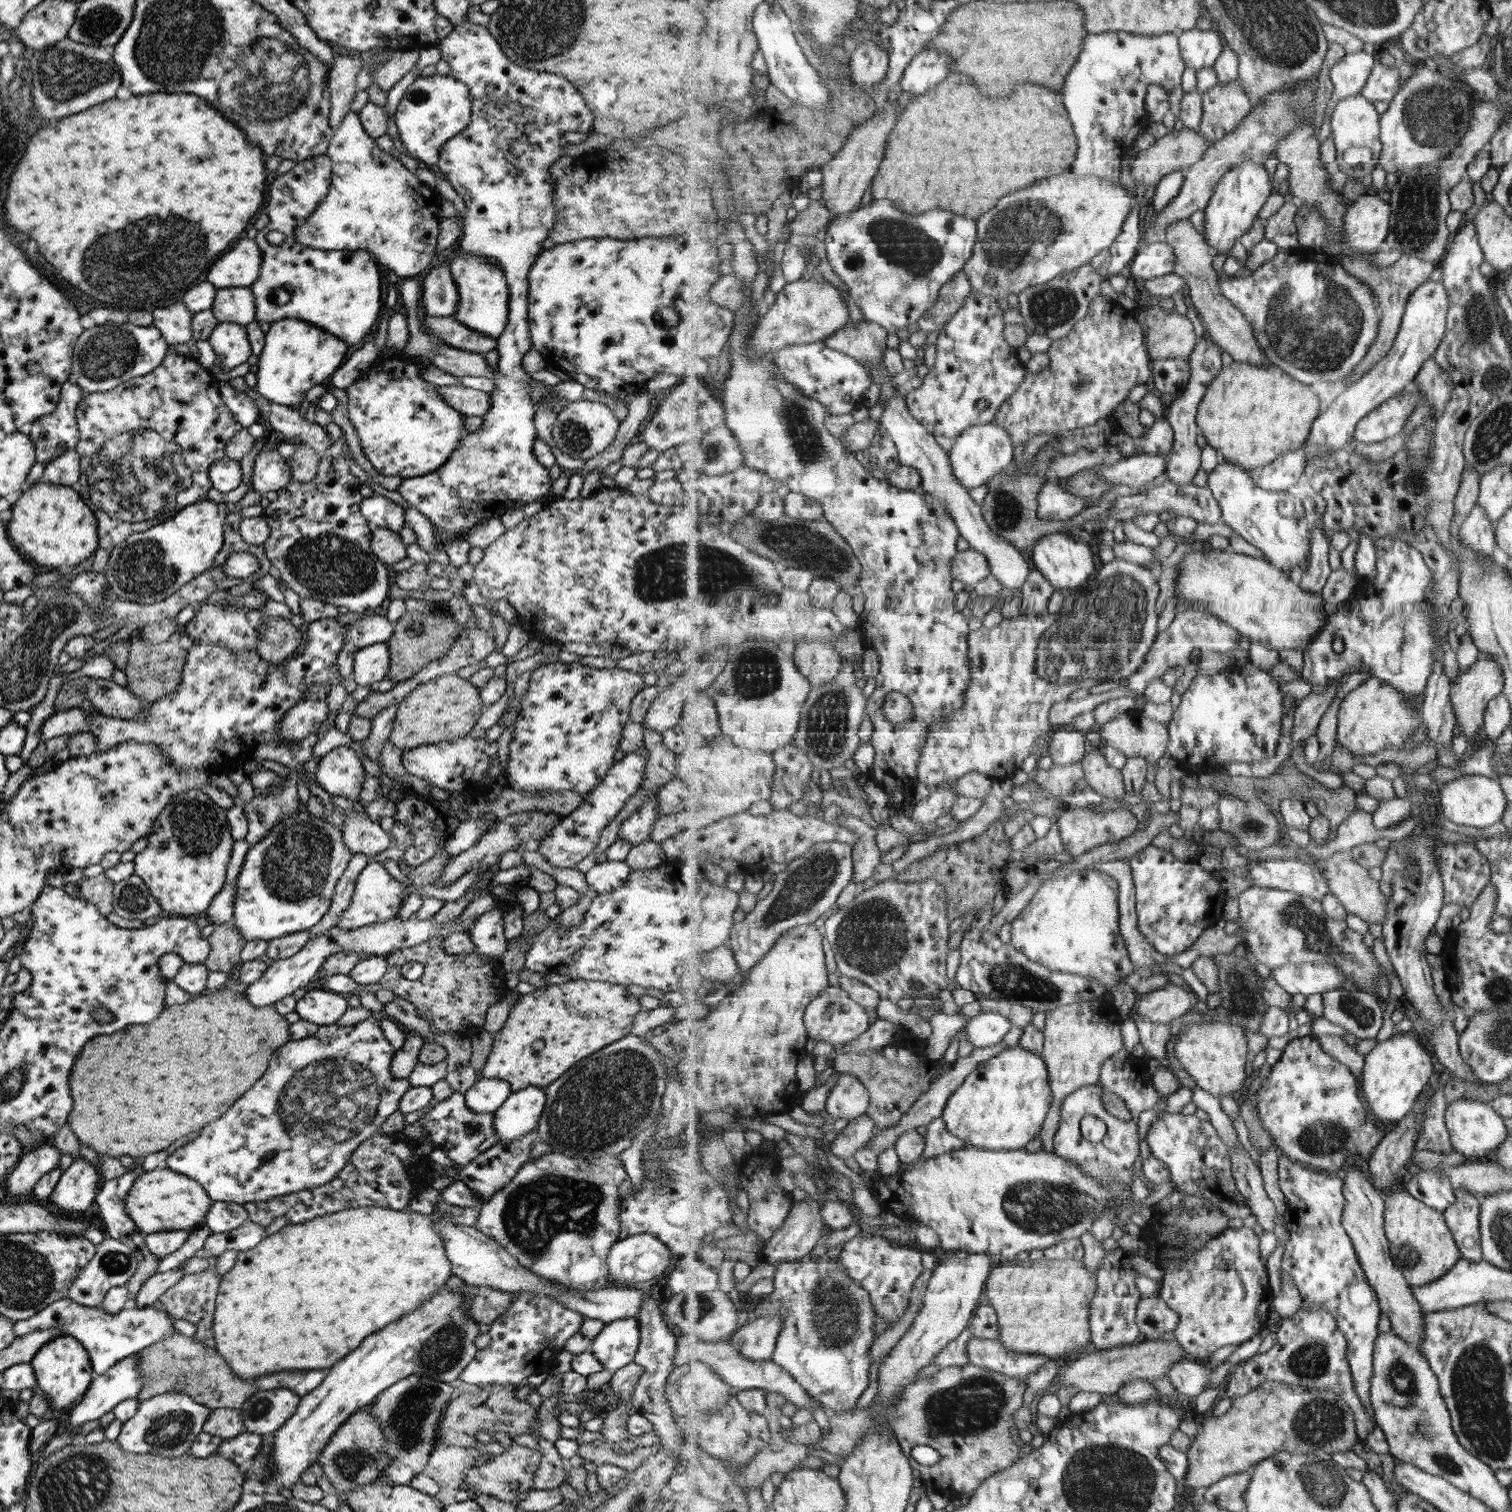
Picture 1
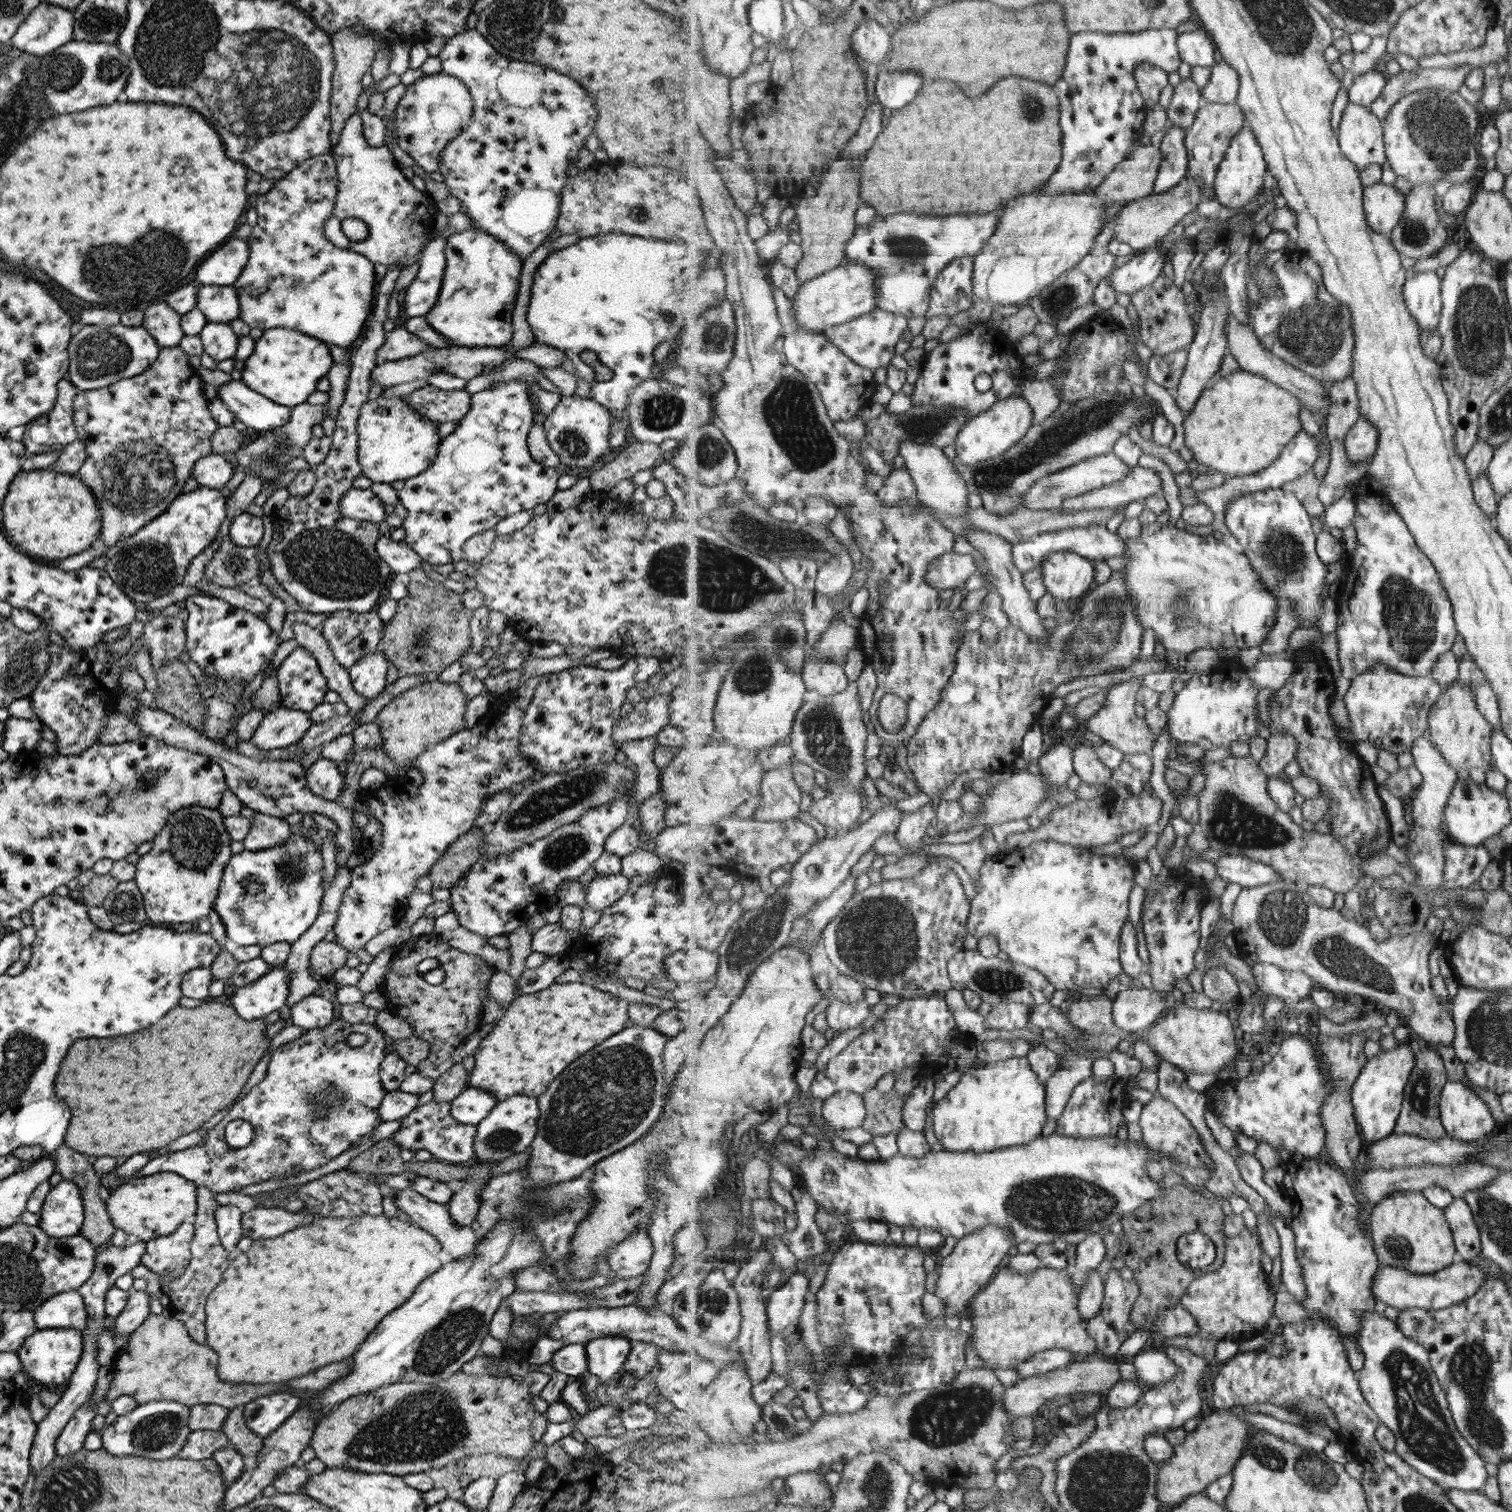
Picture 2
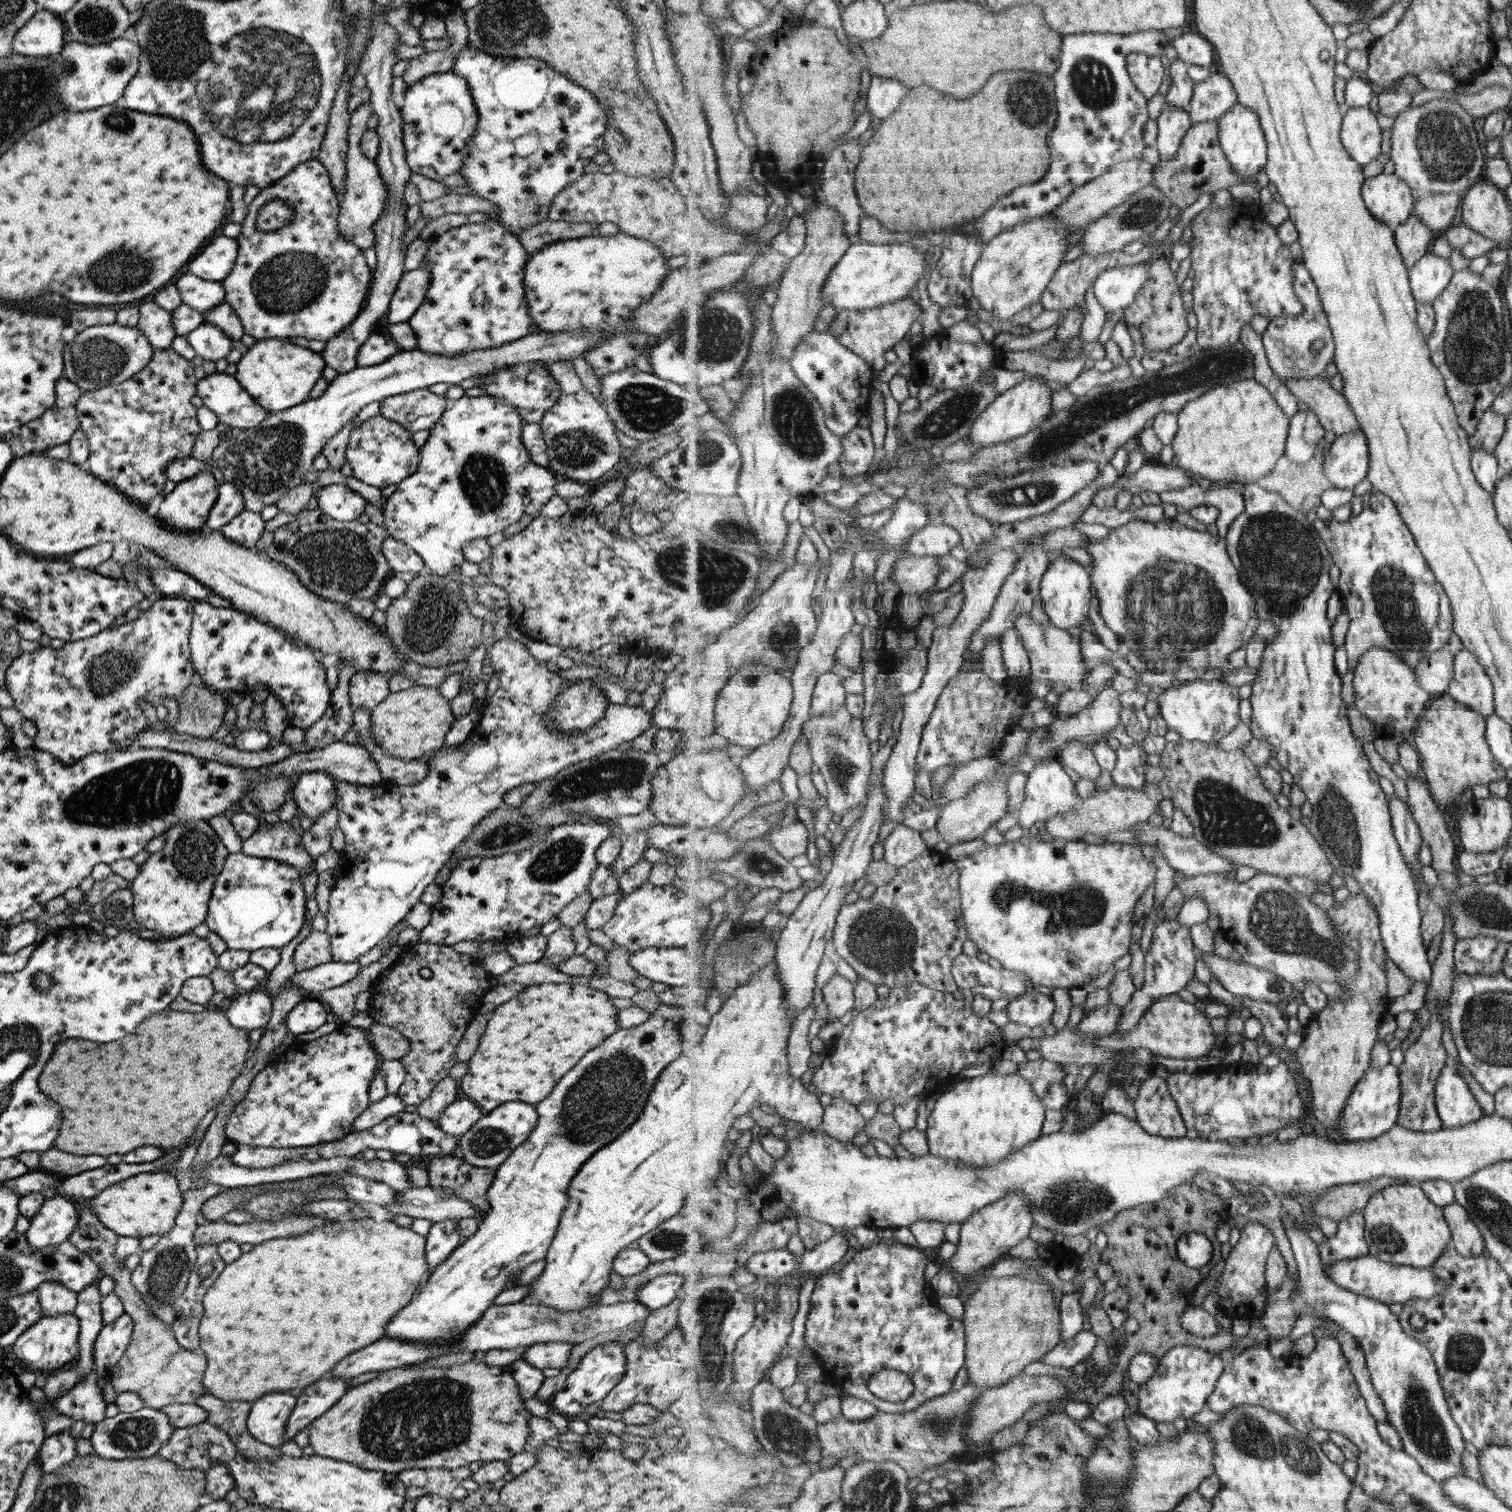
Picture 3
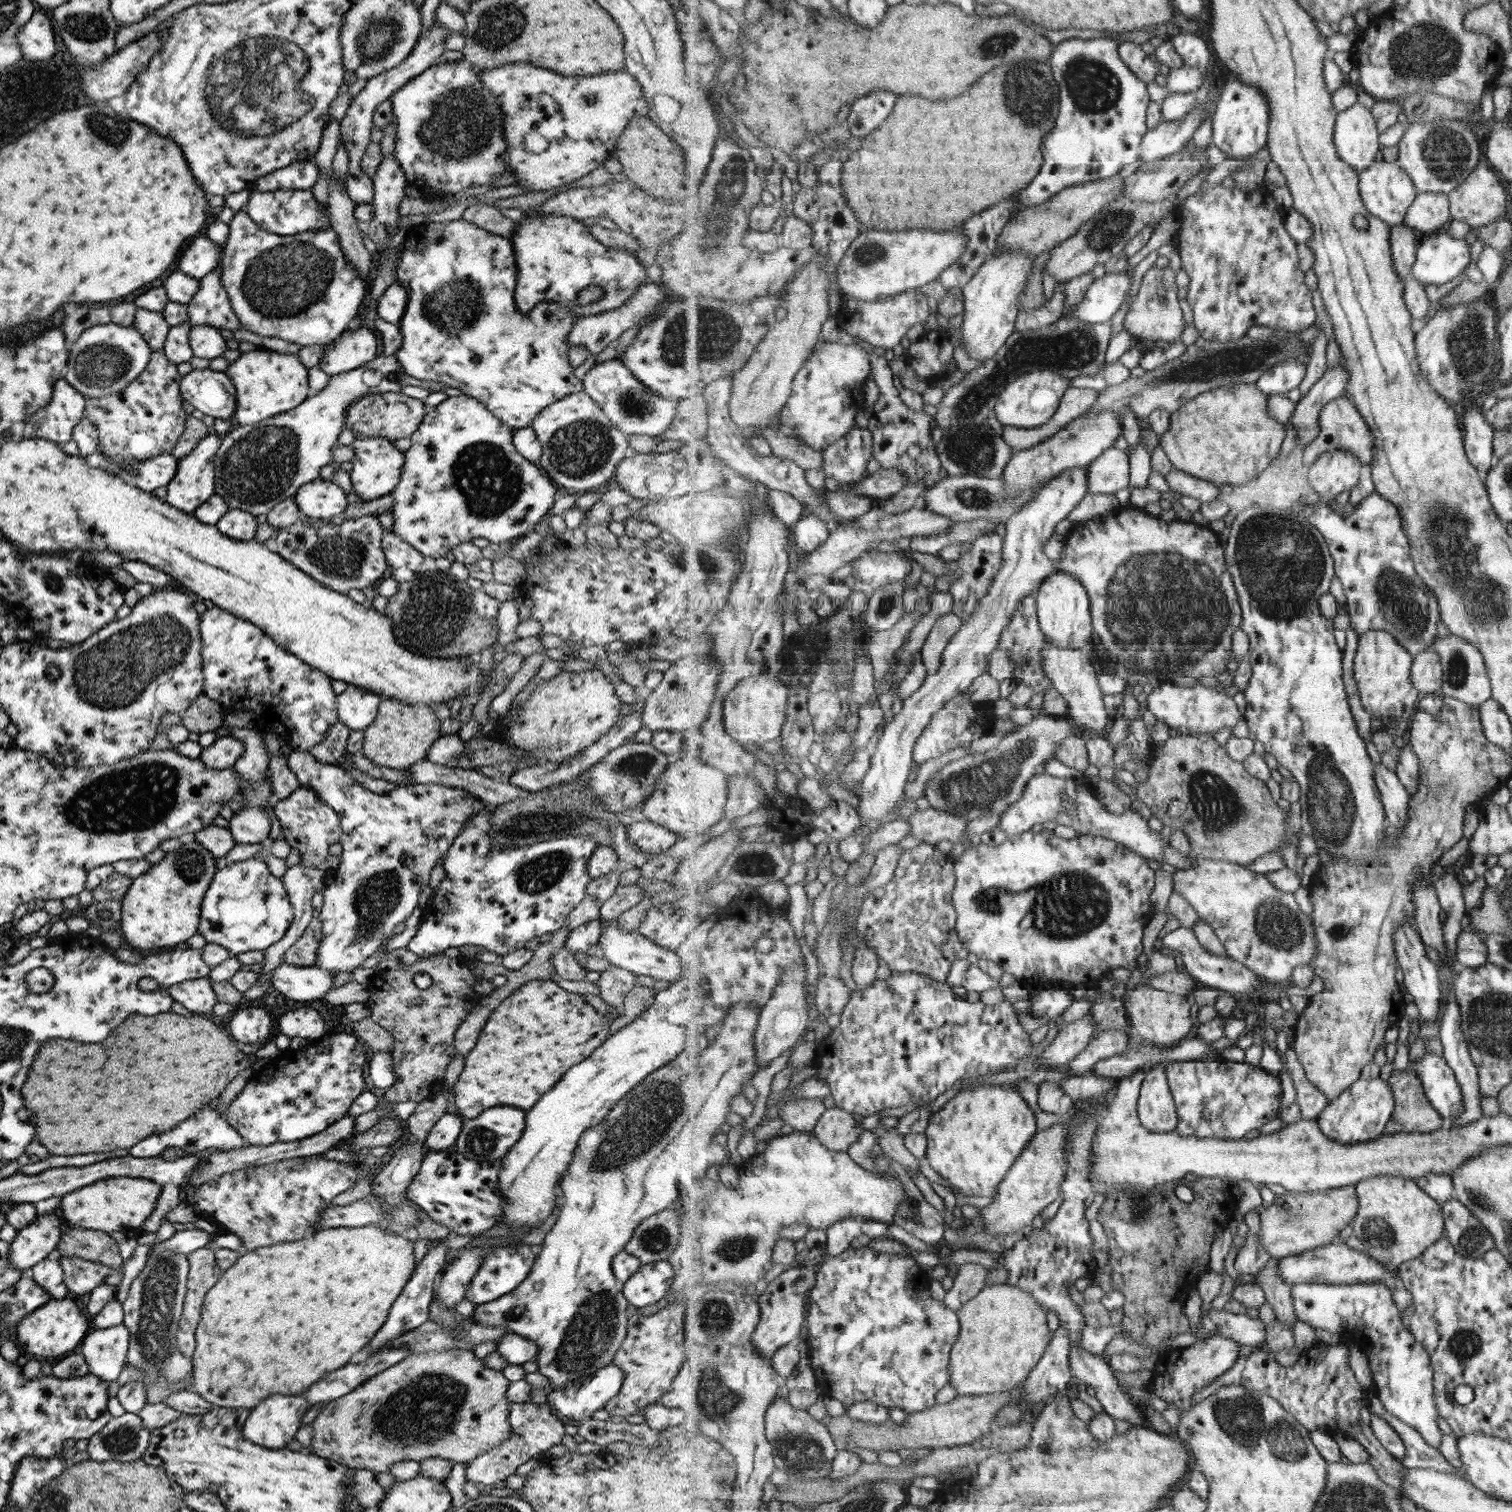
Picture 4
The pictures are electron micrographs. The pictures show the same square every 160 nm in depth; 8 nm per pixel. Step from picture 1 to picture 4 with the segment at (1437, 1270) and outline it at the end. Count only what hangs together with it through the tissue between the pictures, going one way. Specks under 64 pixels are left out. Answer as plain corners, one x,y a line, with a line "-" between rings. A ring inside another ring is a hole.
1384,1174
1363,1179
1356,1184
1356,1191
1360,1198
1359,1212
1351,1228
1367,1252
1379,1262
1399,1267
1421,1256
1445,1235
1446,1216
1442,1205
1411,1177

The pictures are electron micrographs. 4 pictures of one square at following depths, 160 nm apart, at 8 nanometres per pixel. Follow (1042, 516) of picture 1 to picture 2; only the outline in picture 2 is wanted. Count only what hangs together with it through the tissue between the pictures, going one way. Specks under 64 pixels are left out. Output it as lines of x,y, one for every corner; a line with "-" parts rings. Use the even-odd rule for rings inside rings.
1135,466
1125,480
1076,498
1065,499
1061,509
1063,512
1083,509
1119,509
1119,507
1126,507
1130,502
1144,502
1151,496
1160,496
1162,493
1163,478
1157,474
1157,470

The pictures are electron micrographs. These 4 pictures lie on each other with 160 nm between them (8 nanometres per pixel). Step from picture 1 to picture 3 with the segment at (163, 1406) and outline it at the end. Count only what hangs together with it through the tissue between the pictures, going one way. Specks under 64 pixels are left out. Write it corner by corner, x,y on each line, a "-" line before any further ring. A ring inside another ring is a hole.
145,1406
131,1413
118,1413
113,1418
105,1418
94,1425
95,1430
93,1430
89,1441
91,1441
93,1452
99,1458
104,1458
105,1460
153,1456
167,1442
171,1432
175,1430
169,1424
167,1415
159,1412
157,1409

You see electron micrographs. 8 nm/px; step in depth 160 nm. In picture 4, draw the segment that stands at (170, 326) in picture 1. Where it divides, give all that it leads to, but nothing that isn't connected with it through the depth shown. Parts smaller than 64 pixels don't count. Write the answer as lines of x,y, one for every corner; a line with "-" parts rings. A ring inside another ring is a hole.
136,307
131,326
143,337
151,352
162,352
162,344
170,326
161,313

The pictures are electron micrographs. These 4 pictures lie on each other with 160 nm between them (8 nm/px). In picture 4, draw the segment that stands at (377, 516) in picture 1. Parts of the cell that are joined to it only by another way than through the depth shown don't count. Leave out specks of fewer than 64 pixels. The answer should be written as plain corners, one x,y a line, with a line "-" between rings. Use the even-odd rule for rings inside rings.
320,478
297,488
292,497
301,517
311,520
339,516
347,506
343,490

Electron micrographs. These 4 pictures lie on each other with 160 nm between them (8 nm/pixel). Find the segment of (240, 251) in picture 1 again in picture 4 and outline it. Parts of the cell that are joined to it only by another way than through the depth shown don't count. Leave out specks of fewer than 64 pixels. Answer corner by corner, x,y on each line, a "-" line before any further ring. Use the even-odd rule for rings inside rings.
201,234
189,240
178,252
176,270
185,276
201,278
221,262
222,246
213,244

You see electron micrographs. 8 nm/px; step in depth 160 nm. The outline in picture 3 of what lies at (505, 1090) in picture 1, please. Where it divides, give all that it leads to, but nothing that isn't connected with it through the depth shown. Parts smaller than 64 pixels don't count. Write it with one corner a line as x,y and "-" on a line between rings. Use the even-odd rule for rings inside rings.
459,1095
441,1111
437,1121
440,1130
449,1136
461,1136
476,1120
483,1115
478,1104

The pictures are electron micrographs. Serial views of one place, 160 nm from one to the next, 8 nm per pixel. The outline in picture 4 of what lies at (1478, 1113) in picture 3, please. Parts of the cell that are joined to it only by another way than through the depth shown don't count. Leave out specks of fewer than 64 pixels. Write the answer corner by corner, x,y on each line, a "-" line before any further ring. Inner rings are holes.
1427,1053
1423,1060
1415,1064
1415,1071
1427,1098
1448,1123
1463,1112
1462,1088
1455,1077
1455,1070
1444,1057

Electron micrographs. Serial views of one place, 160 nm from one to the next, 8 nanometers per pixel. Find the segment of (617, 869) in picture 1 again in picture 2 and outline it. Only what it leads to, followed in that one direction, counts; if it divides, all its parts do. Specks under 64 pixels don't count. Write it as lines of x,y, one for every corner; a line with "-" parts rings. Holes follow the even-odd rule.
620,872
595,876
585,888
584,900
594,910
605,910
627,890
628,878

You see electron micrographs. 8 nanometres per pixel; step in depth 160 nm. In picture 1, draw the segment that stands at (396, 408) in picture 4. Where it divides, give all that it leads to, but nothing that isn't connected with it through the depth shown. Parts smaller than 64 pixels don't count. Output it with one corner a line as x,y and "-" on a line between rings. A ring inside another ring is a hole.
438,385
438,396
453,410
464,416
479,416
487,412
490,405
489,395
482,390
473,390
457,385

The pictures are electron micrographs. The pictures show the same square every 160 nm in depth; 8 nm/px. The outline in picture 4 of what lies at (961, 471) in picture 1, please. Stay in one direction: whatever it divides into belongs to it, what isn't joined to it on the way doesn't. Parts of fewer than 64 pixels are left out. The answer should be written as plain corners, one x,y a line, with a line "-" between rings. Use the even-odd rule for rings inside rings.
1051,369
1031,371
1016,378
1000,394
998,398
995,416
1003,426
1034,429
1042,424
1047,424
1060,407
1061,399
1067,390
1071,388
1071,379
1060,375

